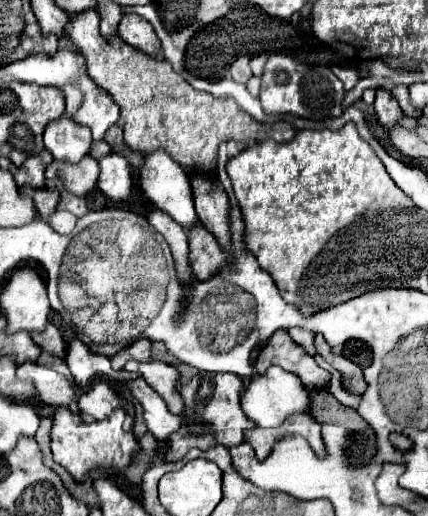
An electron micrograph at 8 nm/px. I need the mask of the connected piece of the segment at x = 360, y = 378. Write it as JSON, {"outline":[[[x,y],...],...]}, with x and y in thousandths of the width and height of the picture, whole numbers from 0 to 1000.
{"outline":[[[757,686],[757,694],[799,725],[799,740],[822,756],[822,760],[836,760],[846,764],[855,756],[855,740],[850,740],[850,725],[846,725],[846,713],[836,705],[827,705],[822,698],[794,690],[794,686]]]}

